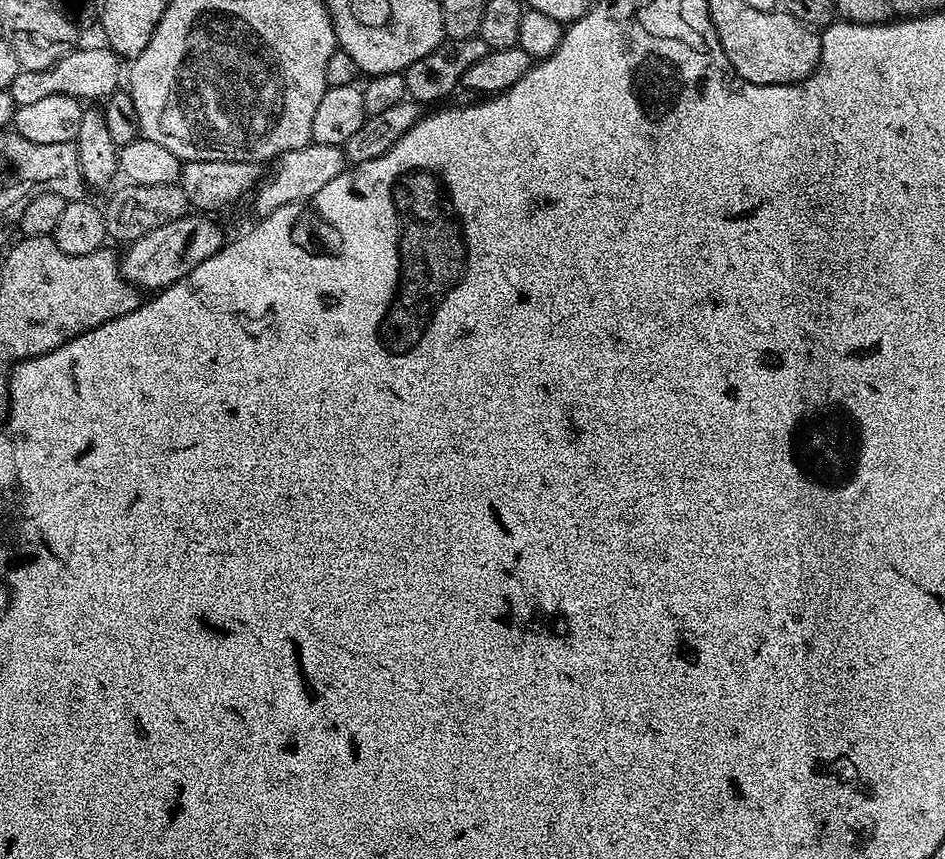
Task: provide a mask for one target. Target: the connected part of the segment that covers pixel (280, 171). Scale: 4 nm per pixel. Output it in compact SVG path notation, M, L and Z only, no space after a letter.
M309 142L304 148L283 152L275 161L274 167L276 169L269 176L267 173L259 181L254 192L257 212L255 215L260 218L269 216L271 212L282 206L303 204L312 200L314 194L318 194L318 190L322 190L322 186L334 182L334 178L338 178L338 174L346 171L346 159L343 147L335 148Z

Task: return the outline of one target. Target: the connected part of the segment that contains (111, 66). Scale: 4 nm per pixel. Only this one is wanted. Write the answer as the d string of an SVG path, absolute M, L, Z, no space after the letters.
M78 48L70 55L64 56L54 66L42 71L26 71L21 69L17 78L9 88L17 107L38 102L40 98L48 98L50 94L66 94L86 102L107 99L119 87L118 78L122 76L122 68L118 66L119 57L111 49Z

